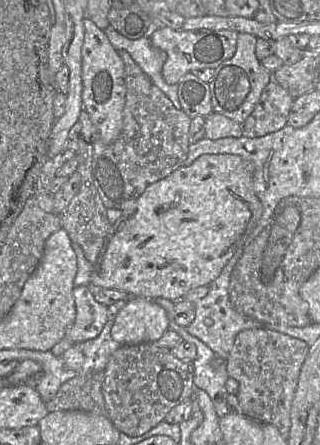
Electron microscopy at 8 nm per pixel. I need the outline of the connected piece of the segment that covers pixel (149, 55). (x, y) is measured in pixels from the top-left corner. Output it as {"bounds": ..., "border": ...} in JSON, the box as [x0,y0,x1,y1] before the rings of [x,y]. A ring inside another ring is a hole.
{"bounds":[103,18,181,109],"border":[[[152,18],[145,36],[138,39],[129,39],[121,35],[111,25],[103,31],[112,46],[117,51],[127,51],[142,71],[170,99],[174,107],[181,109],[178,97],[178,84],[168,84],[162,76],[162,68],[167,59],[167,54],[155,47],[150,40],[152,34],[162,26],[165,25],[157,18]]]}

